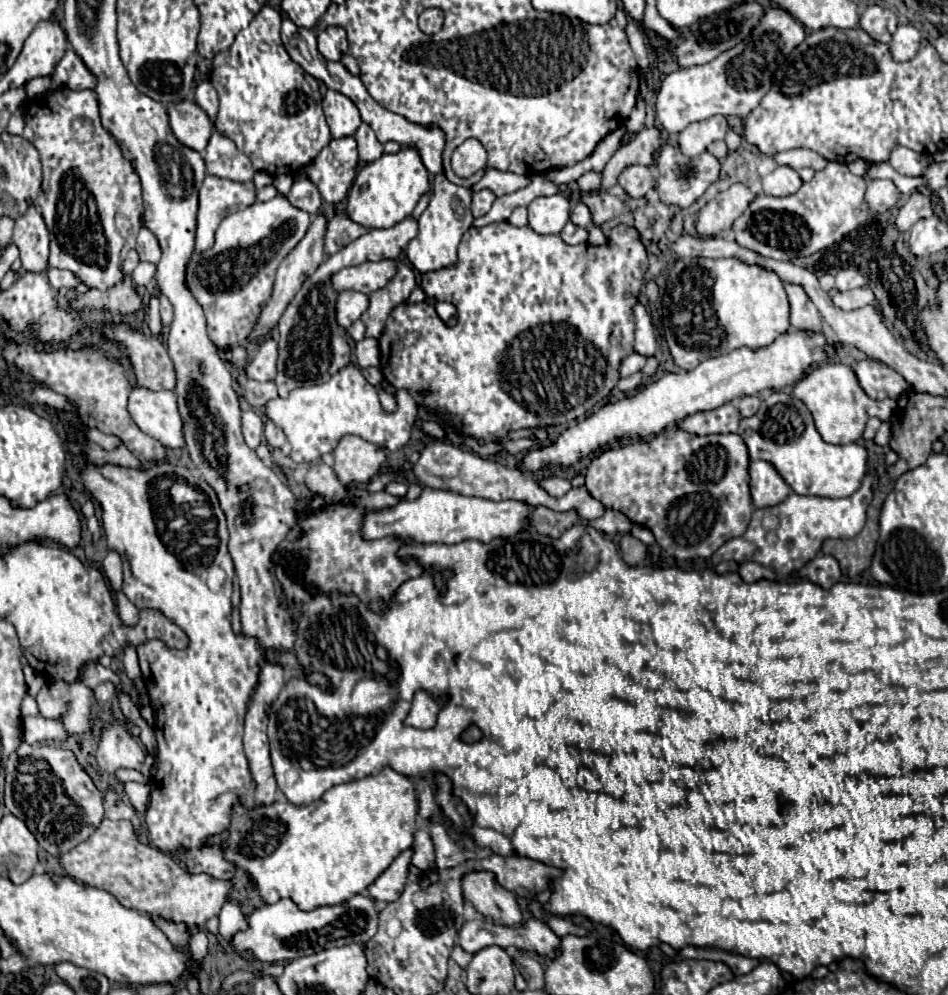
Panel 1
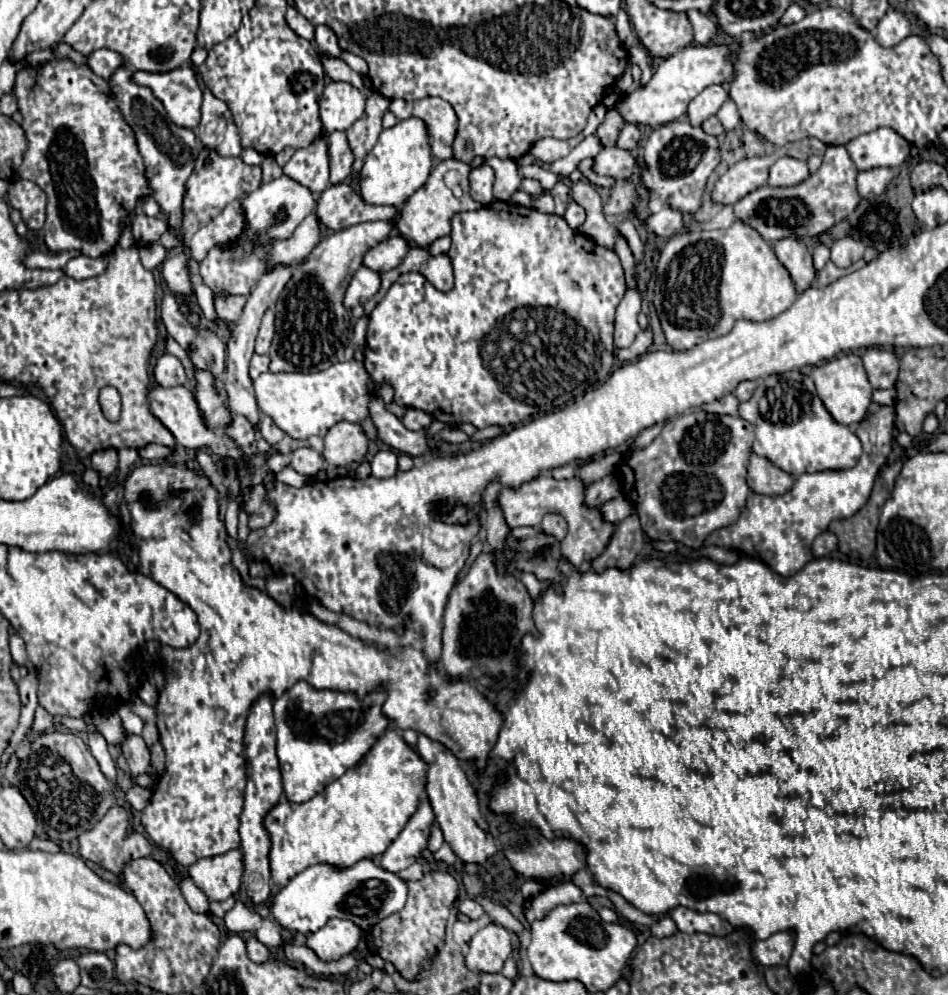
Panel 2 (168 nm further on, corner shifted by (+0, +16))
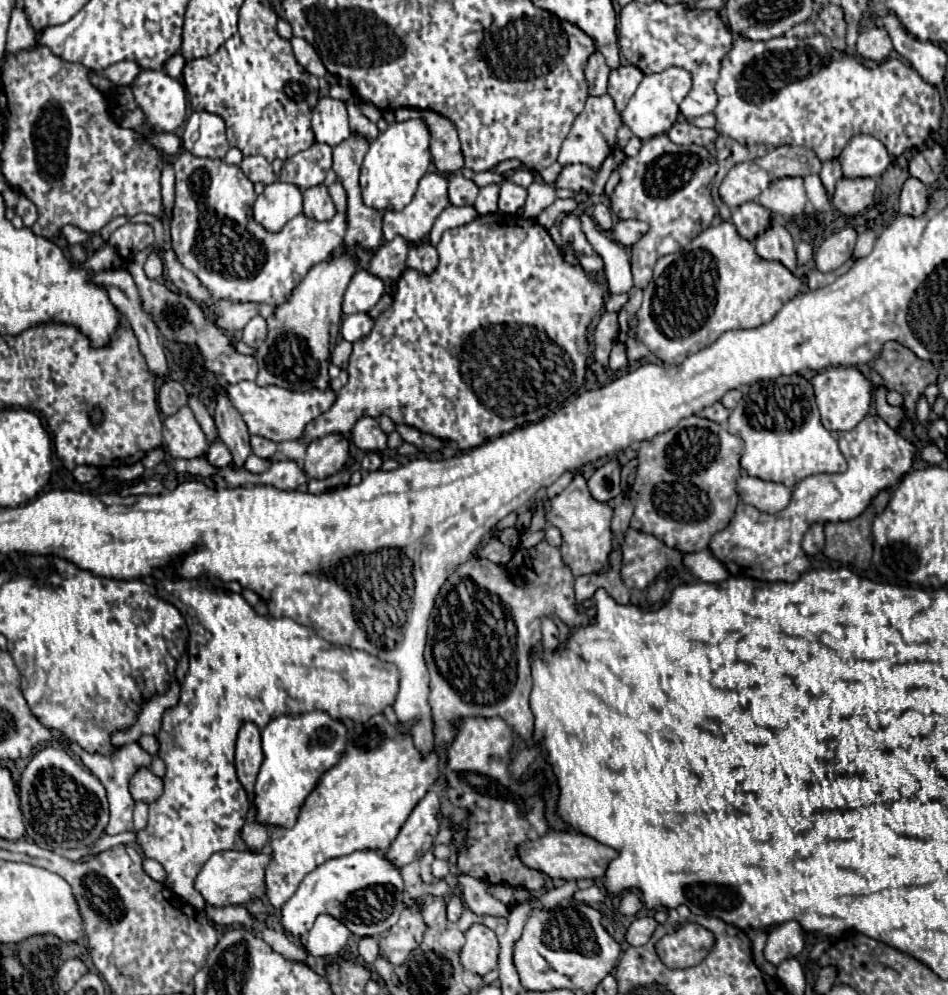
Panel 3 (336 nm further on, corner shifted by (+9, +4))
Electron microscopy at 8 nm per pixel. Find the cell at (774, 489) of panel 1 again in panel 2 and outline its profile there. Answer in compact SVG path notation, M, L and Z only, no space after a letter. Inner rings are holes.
M752 454L748 464L748 486L752 492L778 496L778 494L786 494L792 488L792 484L794 484L794 478L790 474L776 468L766 458Z

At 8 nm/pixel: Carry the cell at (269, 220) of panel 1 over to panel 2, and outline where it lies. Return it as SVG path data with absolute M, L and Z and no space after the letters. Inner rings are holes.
M282 174L280 178L276 178L272 182L260 184L258 190L248 194L248 198L244 200L242 206L244 206L246 224L248 224L244 234L238 238L238 242L234 246L230 244L230 248L224 248L224 250L212 248L208 252L208 256L200 262L200 274L202 274L204 282L216 294L220 294L220 292L236 294L236 296L248 294L250 288L264 274L270 242L288 238L296 230L296 226L314 210L316 200L306 186L302 186L296 180Z

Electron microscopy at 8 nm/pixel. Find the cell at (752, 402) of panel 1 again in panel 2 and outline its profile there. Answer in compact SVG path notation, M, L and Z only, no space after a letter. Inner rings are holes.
M740 382L738 388L734 390L734 396L736 396L740 402L746 402L746 400L752 396L754 388L756 388L756 382Z

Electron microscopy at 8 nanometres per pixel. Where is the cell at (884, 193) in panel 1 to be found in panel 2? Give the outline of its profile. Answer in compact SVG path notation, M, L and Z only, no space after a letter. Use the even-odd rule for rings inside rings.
M872 168L866 172L860 172L856 182L858 182L858 192L862 198L874 198L884 192L888 182L892 180L892 170L890 168Z

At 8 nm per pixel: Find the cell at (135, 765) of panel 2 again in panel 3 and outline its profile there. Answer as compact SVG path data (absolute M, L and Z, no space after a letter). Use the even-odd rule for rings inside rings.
M141 768L141 772L137 772L137 776L133 776L133 780L129 782L129 792L133 800L153 802L163 792L163 780L157 778L149 768Z

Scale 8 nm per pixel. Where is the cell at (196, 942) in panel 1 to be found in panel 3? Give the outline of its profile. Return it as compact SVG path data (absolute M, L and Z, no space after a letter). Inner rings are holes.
M145 858L145 860L143 860L143 868L145 868L145 872L147 872L153 880L157 880L157 882L161 882L161 884L167 884L165 868L163 868L157 860L149 860L149 858Z

